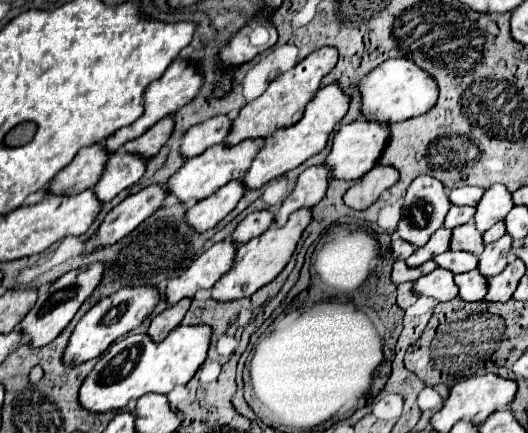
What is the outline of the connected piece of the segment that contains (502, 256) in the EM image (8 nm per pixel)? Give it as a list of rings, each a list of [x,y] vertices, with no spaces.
[[[505,234],[503,238],[499,238],[497,242],[491,242],[485,246],[483,254],[479,256],[479,264],[477,264],[477,270],[485,276],[485,278],[491,278],[495,274],[499,274],[507,262],[509,262],[509,250],[511,250],[511,236]]]

